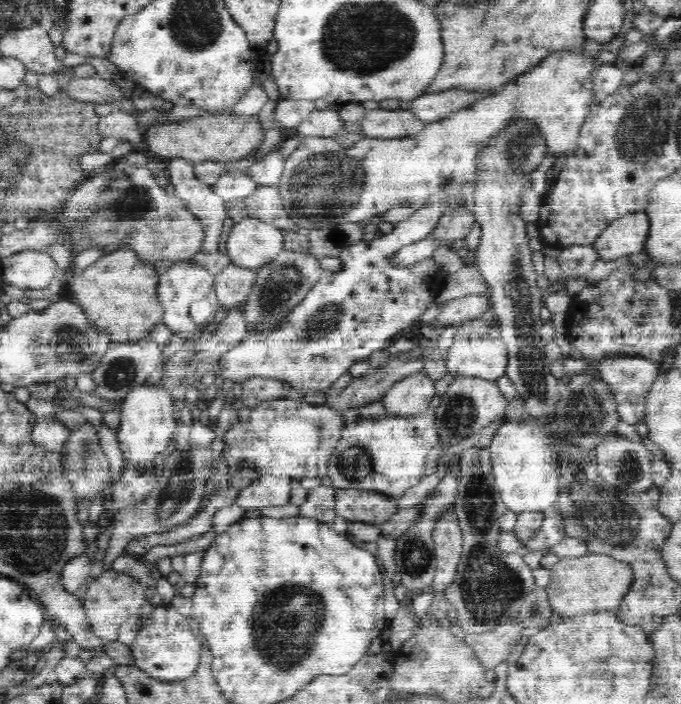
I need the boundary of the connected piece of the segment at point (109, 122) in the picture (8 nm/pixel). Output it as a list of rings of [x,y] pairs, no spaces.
[[[120,107],[114,108],[110,114],[99,118],[99,126],[101,134],[106,136],[121,136],[126,141],[132,142],[134,148],[140,148],[143,132],[136,129],[136,120],[130,111],[124,111]]]

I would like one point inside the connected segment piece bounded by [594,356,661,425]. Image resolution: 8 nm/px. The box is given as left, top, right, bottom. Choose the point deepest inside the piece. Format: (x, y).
(633, 377)

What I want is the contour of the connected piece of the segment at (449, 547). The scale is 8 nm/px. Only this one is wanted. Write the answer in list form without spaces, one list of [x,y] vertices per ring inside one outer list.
[[[446,515],[434,533],[437,560],[431,587],[434,592],[445,592],[454,582],[463,551],[463,536],[457,515]]]

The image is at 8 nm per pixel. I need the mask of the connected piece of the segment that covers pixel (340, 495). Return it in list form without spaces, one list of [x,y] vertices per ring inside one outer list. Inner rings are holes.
[[[336,489],[335,507],[346,521],[363,522],[380,527],[402,510],[399,497],[383,493]]]

